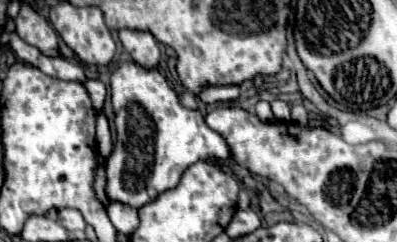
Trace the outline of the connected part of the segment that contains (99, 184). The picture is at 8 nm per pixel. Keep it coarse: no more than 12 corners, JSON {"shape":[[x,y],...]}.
{"shape":[[97,153],[97,173],[93,191],[107,207],[105,195],[105,159]]}

